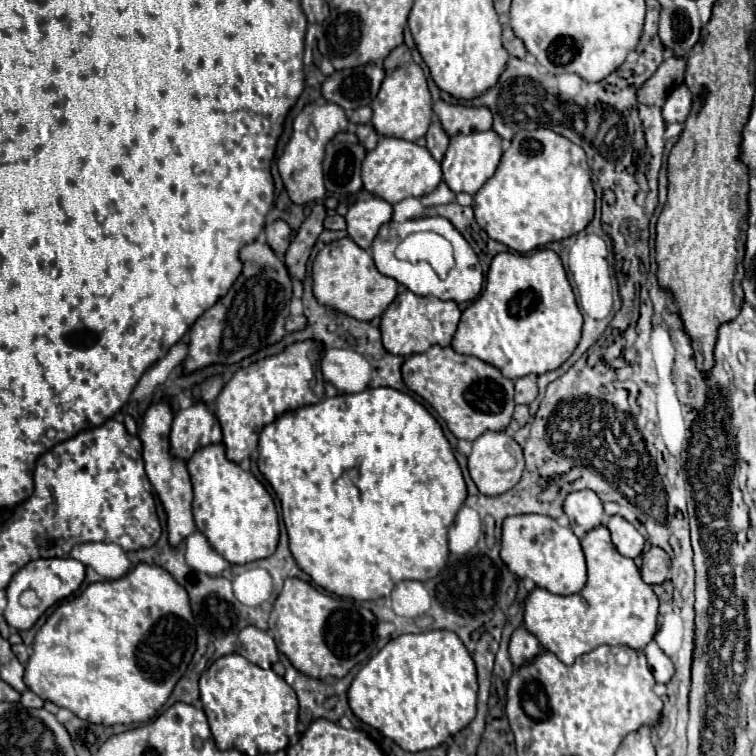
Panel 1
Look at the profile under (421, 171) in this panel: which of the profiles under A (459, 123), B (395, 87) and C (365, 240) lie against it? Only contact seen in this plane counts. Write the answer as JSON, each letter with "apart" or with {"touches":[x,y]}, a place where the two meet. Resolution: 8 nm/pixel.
{"A":"apart","B":{"touches":[397,137]},"C":{"touches":[382,198]}}

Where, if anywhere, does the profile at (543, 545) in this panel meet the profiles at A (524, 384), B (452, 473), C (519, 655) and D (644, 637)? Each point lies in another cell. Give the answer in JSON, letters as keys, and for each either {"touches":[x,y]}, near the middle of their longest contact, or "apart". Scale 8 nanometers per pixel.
{"A":"apart","B":"apart","C":"apart","D":{"touches":[581,588]}}

